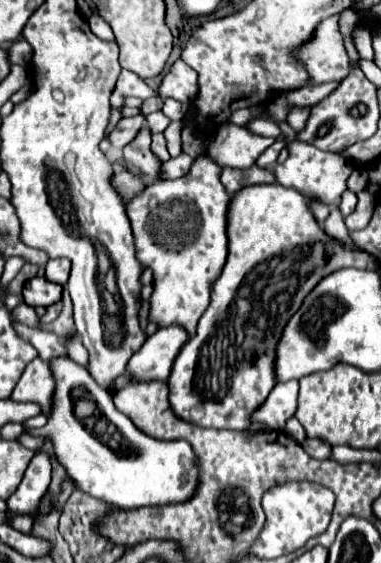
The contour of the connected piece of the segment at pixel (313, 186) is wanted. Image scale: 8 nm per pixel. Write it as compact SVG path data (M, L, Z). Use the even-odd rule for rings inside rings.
M279 124L283 130L283 136L289 140L289 158L283 164L275 166L275 176L277 182L281 186L291 186L295 190L299 190L303 196L317 198L329 206L333 206L337 200L341 200L341 194L345 192L345 180L349 178L349 174L353 172L353 166L349 160L341 158L339 154L329 154L329 152L321 152L317 148L309 148L309 144L301 144L299 140L293 140L295 130L285 124Z

